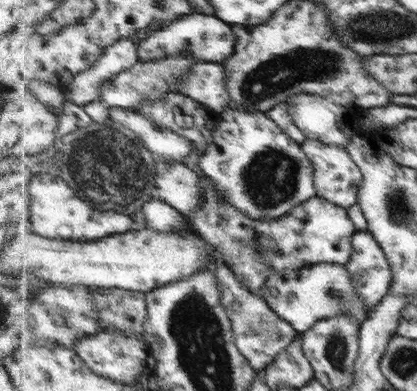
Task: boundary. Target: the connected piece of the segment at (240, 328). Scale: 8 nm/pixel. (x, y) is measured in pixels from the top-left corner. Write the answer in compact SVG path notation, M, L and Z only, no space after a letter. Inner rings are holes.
M219 263L217 276L219 289L222 289L222 304L233 323L235 345L256 370L267 369L277 356L285 353L295 342L299 332L271 309L265 297L252 292L224 263Z

